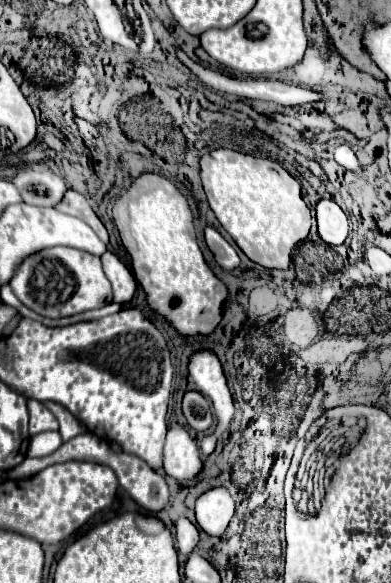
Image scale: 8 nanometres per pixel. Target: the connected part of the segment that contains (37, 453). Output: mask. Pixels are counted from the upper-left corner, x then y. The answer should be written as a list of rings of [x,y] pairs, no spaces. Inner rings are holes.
[[[47,431],[31,437],[27,457],[45,457],[61,447],[61,435],[57,431]]]

